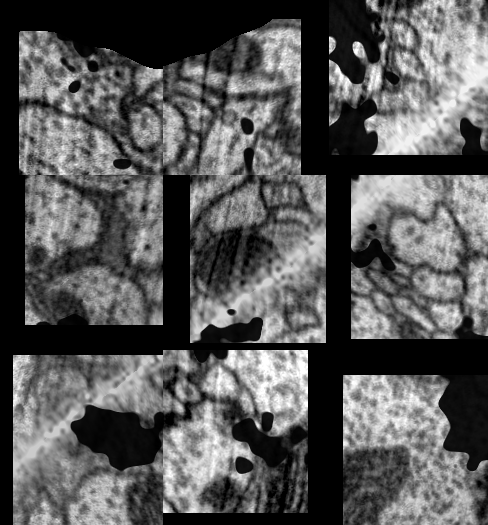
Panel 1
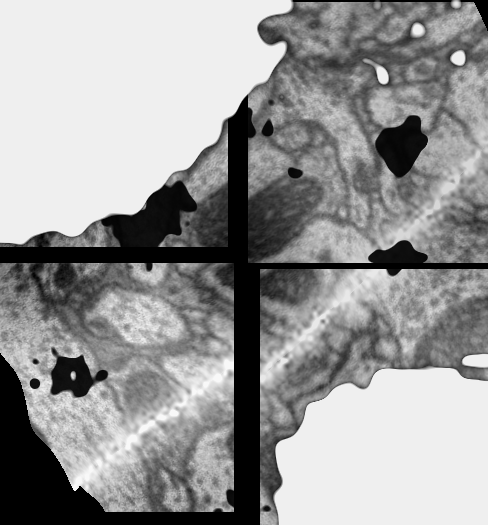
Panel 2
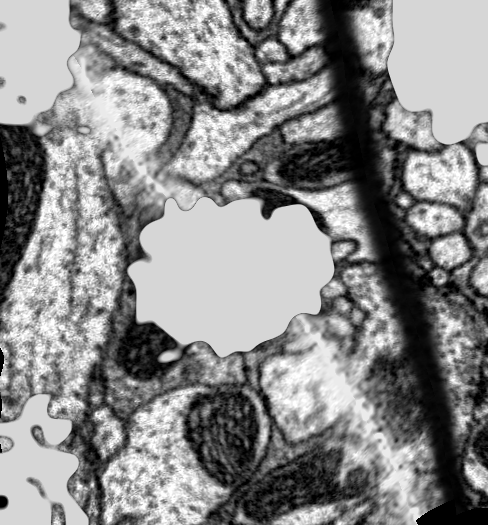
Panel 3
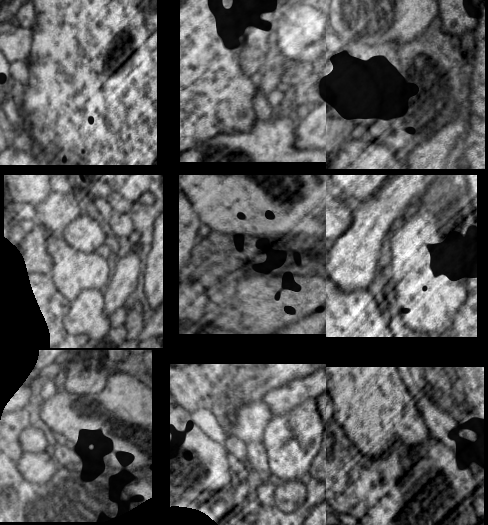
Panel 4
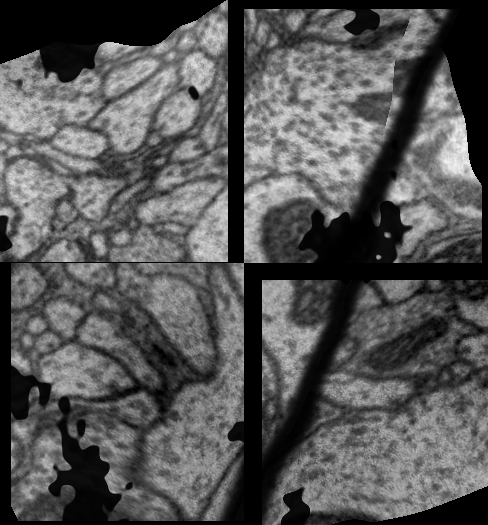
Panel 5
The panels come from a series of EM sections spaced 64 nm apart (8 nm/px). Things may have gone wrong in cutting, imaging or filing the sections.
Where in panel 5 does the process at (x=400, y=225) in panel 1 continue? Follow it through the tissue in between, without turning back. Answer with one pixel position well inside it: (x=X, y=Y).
(x=127, y=114)

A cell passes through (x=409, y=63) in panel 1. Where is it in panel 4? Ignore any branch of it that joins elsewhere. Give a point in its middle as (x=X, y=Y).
(x=30, y=438)

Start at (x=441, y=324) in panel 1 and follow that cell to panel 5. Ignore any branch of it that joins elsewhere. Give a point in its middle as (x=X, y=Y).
(x=199, y=71)

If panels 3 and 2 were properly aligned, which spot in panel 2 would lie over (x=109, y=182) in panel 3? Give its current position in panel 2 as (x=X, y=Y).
(x=48, y=295)

